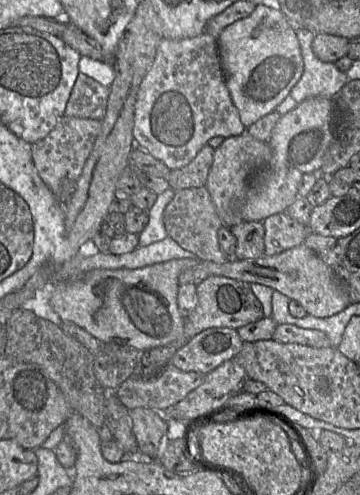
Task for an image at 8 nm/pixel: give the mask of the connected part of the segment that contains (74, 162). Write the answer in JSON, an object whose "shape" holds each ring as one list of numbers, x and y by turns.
{"shape":[[63,116,54,129,43,139,32,144,32,160,40,178,51,189,57,199,67,203,75,192,77,181,94,143,101,131,99,119]]}

